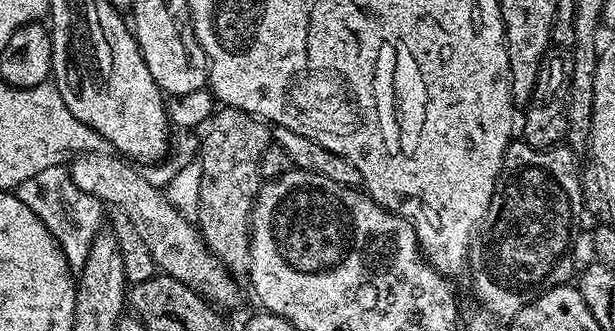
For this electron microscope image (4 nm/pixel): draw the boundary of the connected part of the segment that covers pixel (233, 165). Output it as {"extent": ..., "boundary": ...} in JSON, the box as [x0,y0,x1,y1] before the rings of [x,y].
{"extent":[194,106,274,277],"boundary":[[[221,106],[213,114],[204,133],[198,152],[202,185],[198,193],[194,223],[200,238],[212,256],[224,266],[225,272],[233,277],[244,277],[247,276],[250,265],[252,206],[262,182],[258,161],[262,161],[262,153],[266,153],[268,144],[273,142],[274,131],[255,115]]]}

